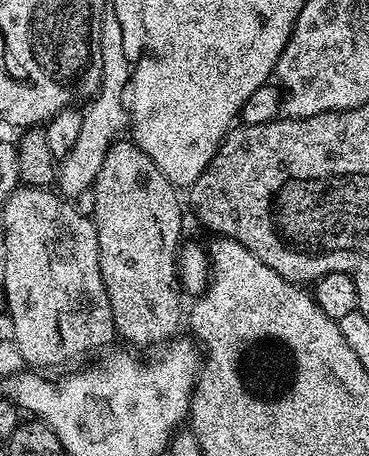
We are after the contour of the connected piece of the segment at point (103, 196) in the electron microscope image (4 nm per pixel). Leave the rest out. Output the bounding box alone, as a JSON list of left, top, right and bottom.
[90,141,184,348]

